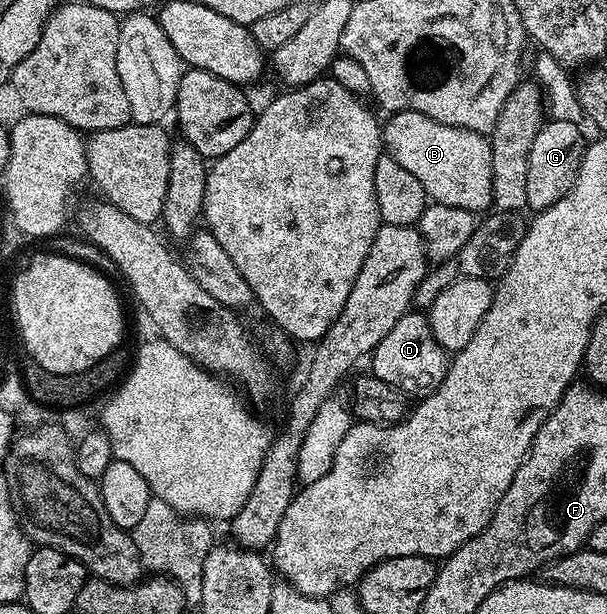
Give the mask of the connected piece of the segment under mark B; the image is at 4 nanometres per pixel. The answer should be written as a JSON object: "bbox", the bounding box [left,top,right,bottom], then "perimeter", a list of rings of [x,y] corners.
{"bbox":[382,110,494,216],"perimeter":[[[411,110],[397,111],[387,118],[390,119],[387,122],[385,119],[382,126],[385,153],[424,184],[424,192],[431,203],[464,208],[476,216],[494,206],[494,163],[487,135],[452,128]]]}

